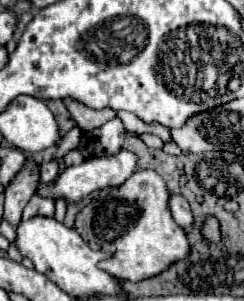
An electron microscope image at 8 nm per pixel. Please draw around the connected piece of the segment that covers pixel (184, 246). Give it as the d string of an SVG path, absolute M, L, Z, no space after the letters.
M140 170L134 172L122 186L108 188L108 198L102 198L100 194L82 208L76 218L78 234L90 248L112 254L112 258L100 262L102 270L120 280L140 282L168 270L172 262L184 260L190 254L186 232L174 222L168 198L170 192L166 182L154 170Z

